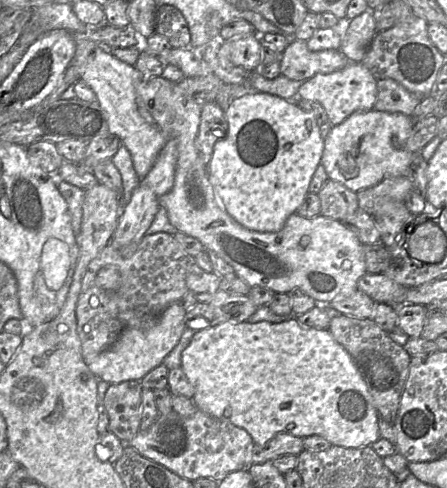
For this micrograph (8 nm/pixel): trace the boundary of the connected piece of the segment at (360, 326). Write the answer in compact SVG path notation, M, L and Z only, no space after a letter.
M334 314L328 330L333 338L350 354L367 385L379 416L386 422L394 423L409 374L412 356L371 319L358 319L344 314Z

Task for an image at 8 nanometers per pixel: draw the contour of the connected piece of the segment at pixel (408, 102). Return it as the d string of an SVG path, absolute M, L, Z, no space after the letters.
M377 79L377 97L374 109L385 112L400 112L410 116L421 98L408 91L397 81Z

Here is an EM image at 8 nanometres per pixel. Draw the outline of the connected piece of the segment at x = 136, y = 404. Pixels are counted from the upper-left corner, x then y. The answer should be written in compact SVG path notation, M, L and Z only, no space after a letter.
M129 380L110 384L103 406L107 413L108 431L123 443L128 443L140 430L142 386L140 381Z

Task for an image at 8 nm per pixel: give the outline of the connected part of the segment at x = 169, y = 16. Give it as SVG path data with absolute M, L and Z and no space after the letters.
M173 5L158 6L155 32L164 36L173 48L190 47L188 23L180 10Z

